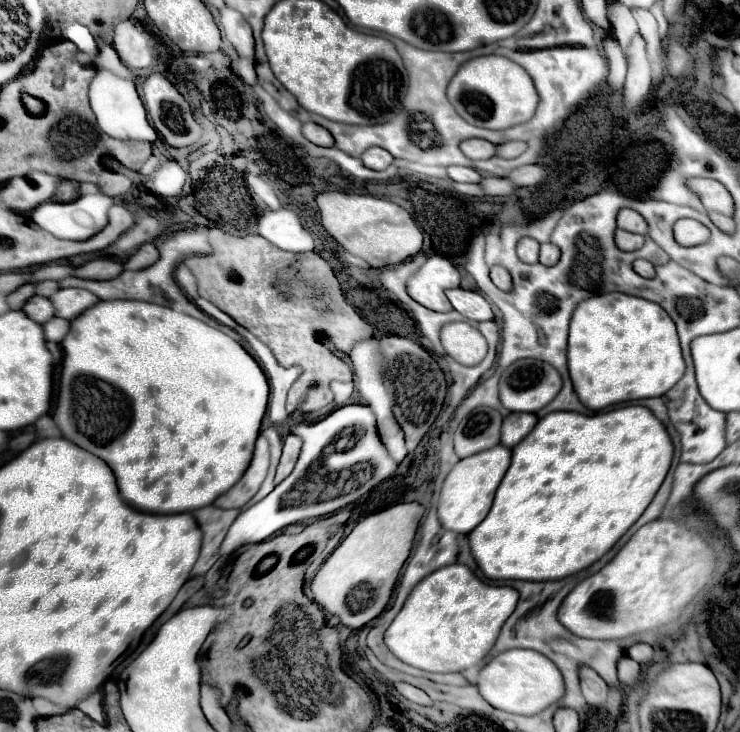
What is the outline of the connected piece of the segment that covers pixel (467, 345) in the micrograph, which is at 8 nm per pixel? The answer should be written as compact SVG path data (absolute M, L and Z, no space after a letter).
M468 322L446 324L440 332L440 338L448 356L464 366L476 366L486 358L488 342L480 330Z

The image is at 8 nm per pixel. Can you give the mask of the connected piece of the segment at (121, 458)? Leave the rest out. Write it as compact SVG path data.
M102 300L72 320L70 332L62 340L62 350L64 350L62 380L60 380L60 398L58 398L58 408L54 412L54 422L56 426L60 426L64 438L72 440L80 448L102 458L112 468L120 488L120 496L128 506L154 514L194 512L202 506L214 504L214 500L222 496L226 490L230 490L250 466L254 454L254 442L258 438L260 424L268 404L268 382L260 366L254 362L254 358L224 332L166 306L140 300L110 300L110 302Z

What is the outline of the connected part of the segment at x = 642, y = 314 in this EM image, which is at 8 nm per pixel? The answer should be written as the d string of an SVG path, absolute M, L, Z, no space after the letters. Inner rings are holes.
M608 292L582 300L574 310L568 338L568 370L580 402L592 410L602 410L618 402L664 396L682 378L686 364L676 324L660 304L622 292Z

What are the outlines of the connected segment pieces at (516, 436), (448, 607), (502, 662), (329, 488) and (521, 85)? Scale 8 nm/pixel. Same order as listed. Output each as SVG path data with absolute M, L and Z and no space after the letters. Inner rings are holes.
M512 412L510 416L504 418L502 424L502 440L500 444L514 448L530 430L536 426L538 416L536 414L526 414L526 412Z
M464 564L444 566L426 576L408 596L384 634L386 646L402 662L426 672L462 672L492 650L504 622L518 604L518 590L484 584Z
M506 650L498 656L494 656L482 670L478 678L478 688L482 698L492 704L498 710L522 714L522 716L534 716L542 710L546 710L550 704L556 704L564 696L564 678L558 670L558 666L542 656L536 650Z
M360 404L342 406L332 414L328 414L324 420L314 424L304 422L300 412L296 412L292 418L294 424L290 432L302 438L300 458L292 474L286 480L282 480L264 498L266 502L274 502L274 534L278 530L284 530L290 524L298 524L308 518L322 518L360 500L374 486L394 476L398 468L398 464L394 462L394 458L390 458L386 446L382 446L382 440L378 438L378 430L370 406L360 406ZM344 430L346 430L344 436L350 434L350 438L346 438L350 440L350 446L338 452L336 442ZM354 430L360 432L356 444L352 444Z
M480 56L460 66L448 84L448 100L466 122L488 130L504 130L528 122L534 116L538 92L528 72L516 62L504 56Z

